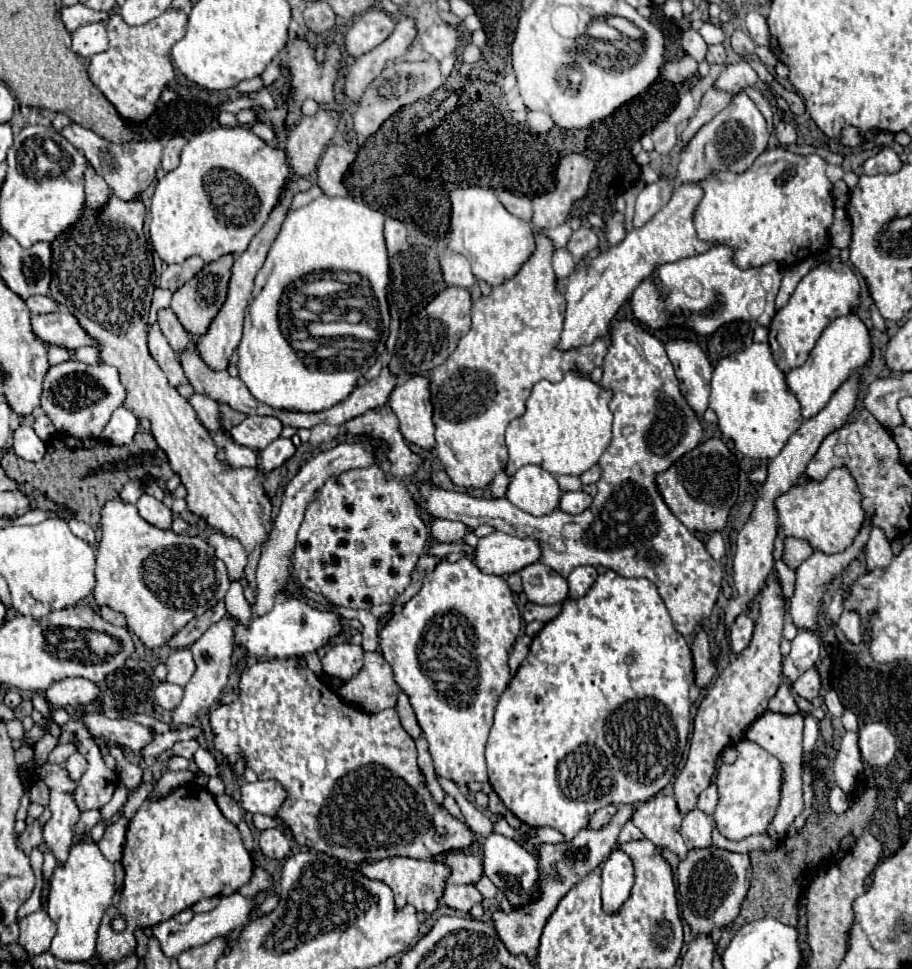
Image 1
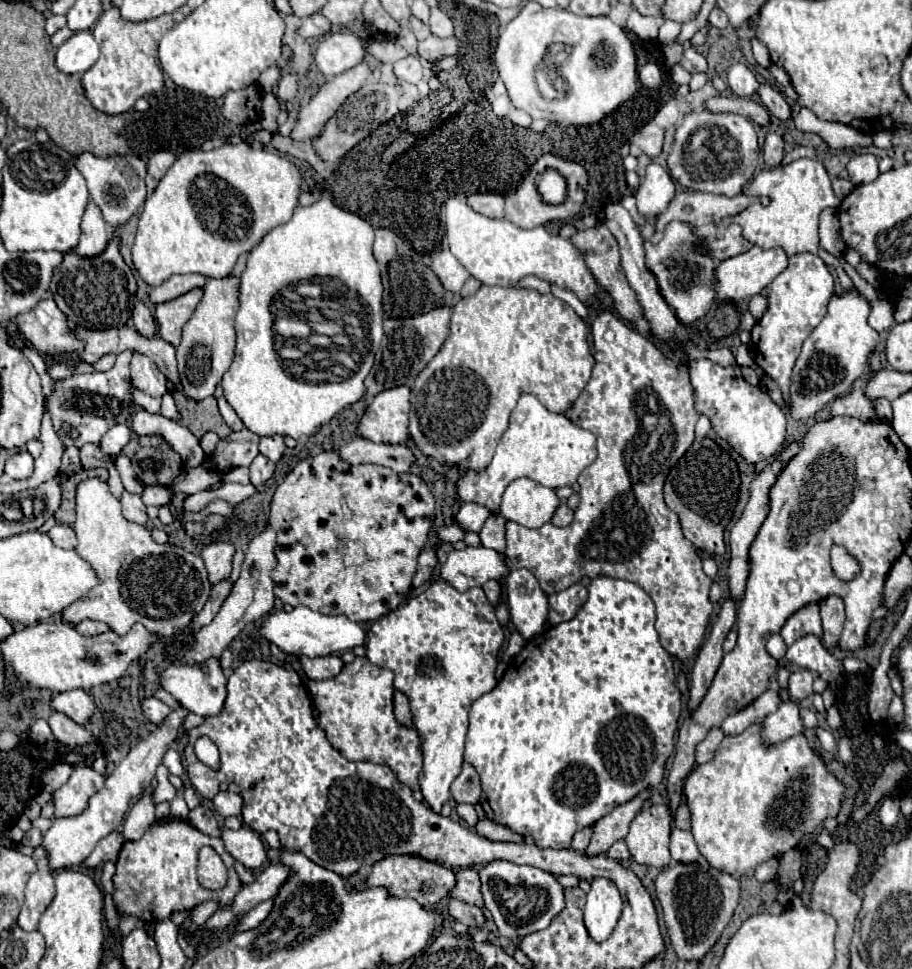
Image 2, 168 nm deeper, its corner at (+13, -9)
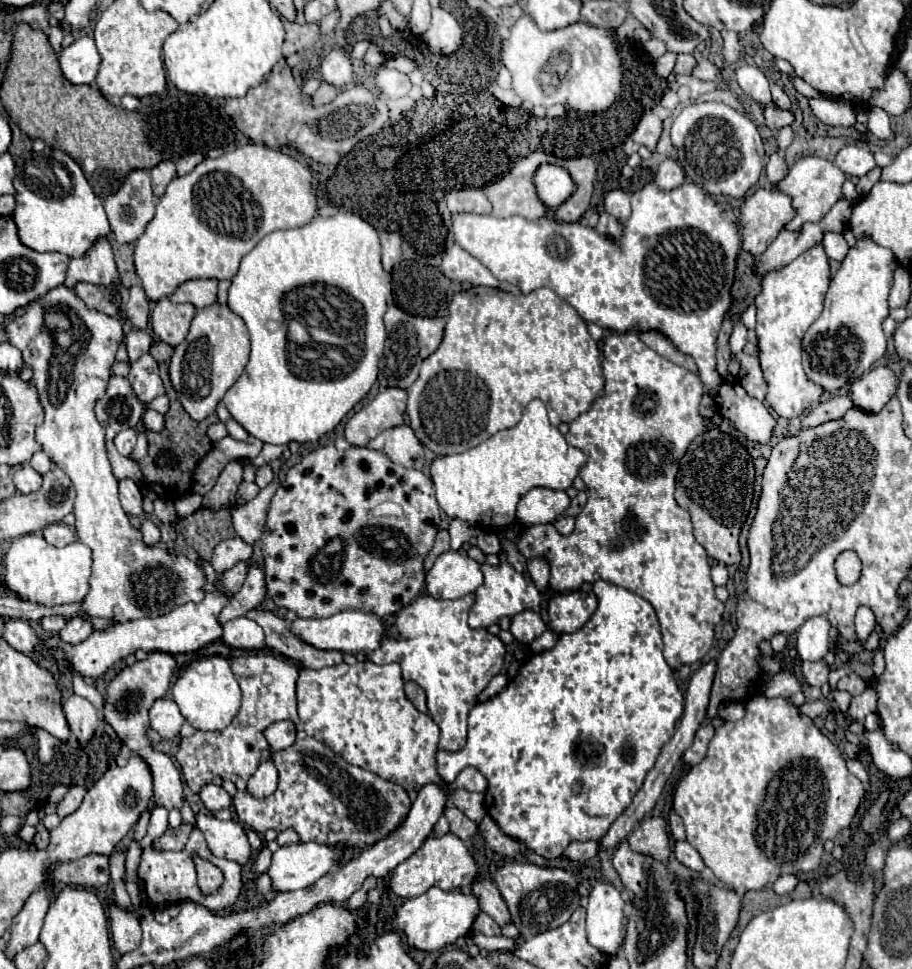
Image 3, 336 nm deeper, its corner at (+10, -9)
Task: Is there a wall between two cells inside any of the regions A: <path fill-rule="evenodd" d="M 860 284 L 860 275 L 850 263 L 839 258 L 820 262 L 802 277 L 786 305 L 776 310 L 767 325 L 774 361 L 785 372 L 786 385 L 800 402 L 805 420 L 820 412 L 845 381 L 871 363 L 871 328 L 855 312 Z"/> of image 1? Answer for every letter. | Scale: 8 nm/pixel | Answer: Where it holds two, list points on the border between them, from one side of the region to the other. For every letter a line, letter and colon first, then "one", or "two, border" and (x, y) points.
A: two, border (854, 310), (835, 317), (821, 331), (806, 360), (785, 372)

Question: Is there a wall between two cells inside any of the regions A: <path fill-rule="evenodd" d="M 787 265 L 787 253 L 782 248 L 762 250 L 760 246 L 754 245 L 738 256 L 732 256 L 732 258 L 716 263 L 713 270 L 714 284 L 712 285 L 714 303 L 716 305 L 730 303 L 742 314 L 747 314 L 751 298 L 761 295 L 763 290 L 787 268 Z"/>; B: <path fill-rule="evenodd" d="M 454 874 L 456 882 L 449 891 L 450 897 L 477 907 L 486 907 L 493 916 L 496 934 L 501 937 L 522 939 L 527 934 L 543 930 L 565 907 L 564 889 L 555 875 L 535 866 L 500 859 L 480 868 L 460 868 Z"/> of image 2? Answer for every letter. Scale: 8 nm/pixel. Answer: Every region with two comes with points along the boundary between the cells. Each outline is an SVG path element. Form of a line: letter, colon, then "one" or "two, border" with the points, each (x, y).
A: one
B: two, border (477, 868), (480, 881), (479, 888), (484, 906)

